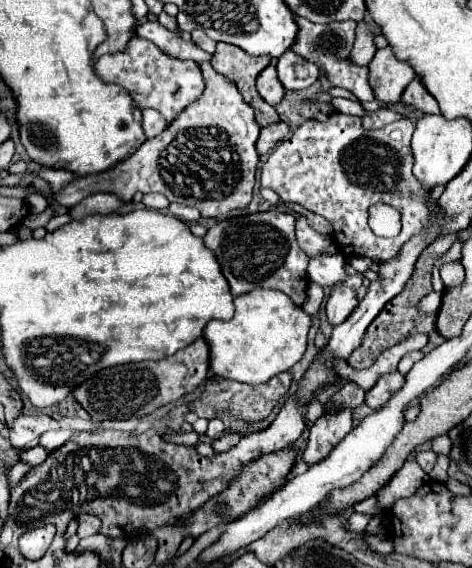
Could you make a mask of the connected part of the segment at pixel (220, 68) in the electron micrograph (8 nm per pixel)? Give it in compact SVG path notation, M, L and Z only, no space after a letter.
M217 43L217 49L211 57L213 69L219 75L231 79L239 87L243 101L255 111L255 119L261 127L281 121L277 111L271 105L265 105L265 101L261 101L261 97L255 89L255 79L269 65L269 61L271 61L271 57L267 57L267 55L253 57L253 55L245 53L243 49L233 47L229 43Z

